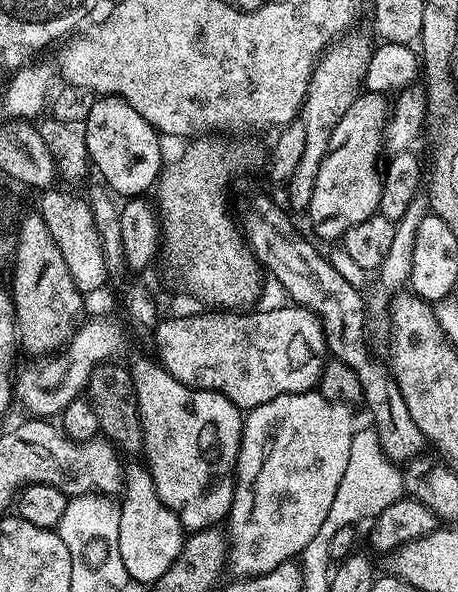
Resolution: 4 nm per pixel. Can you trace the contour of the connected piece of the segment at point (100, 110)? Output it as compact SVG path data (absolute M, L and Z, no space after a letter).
M101 96L94 99L91 114L87 114L83 125L85 145L95 172L98 172L116 195L121 198L141 198L145 191L156 185L162 171L162 137L156 128L120 96Z

